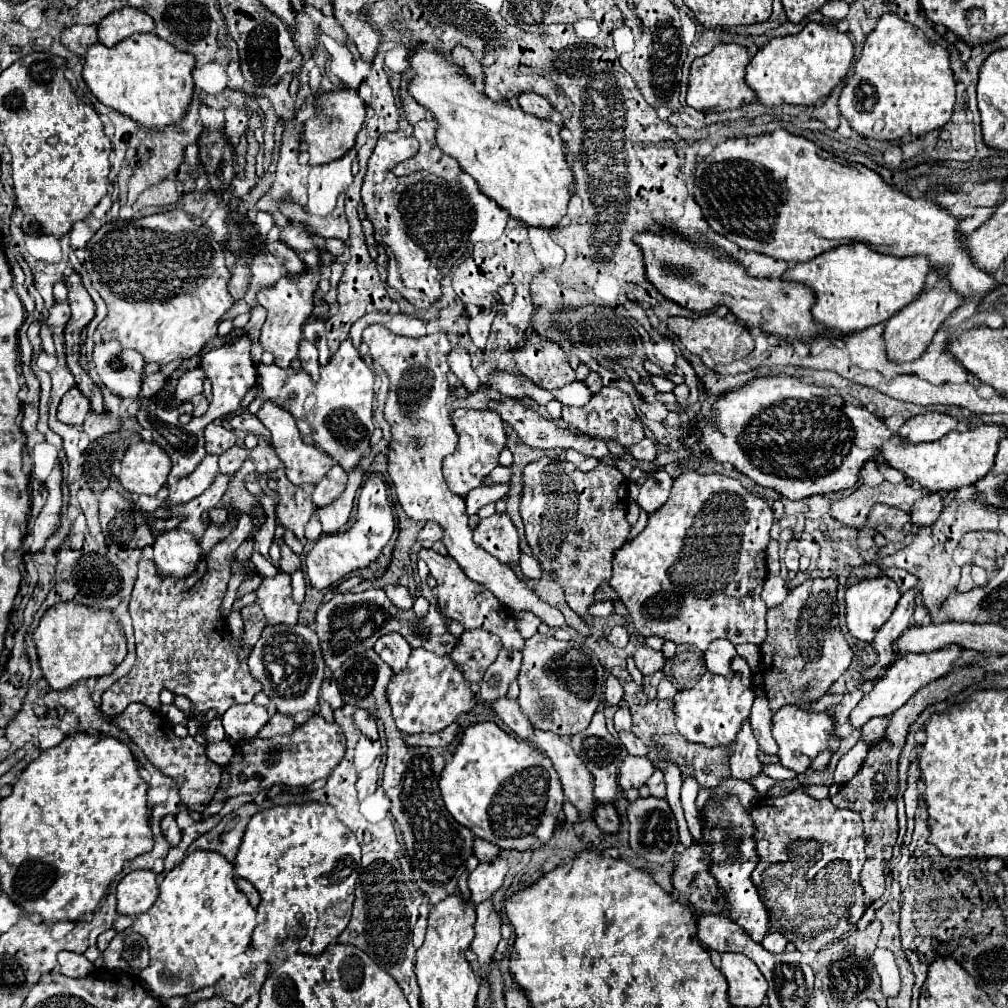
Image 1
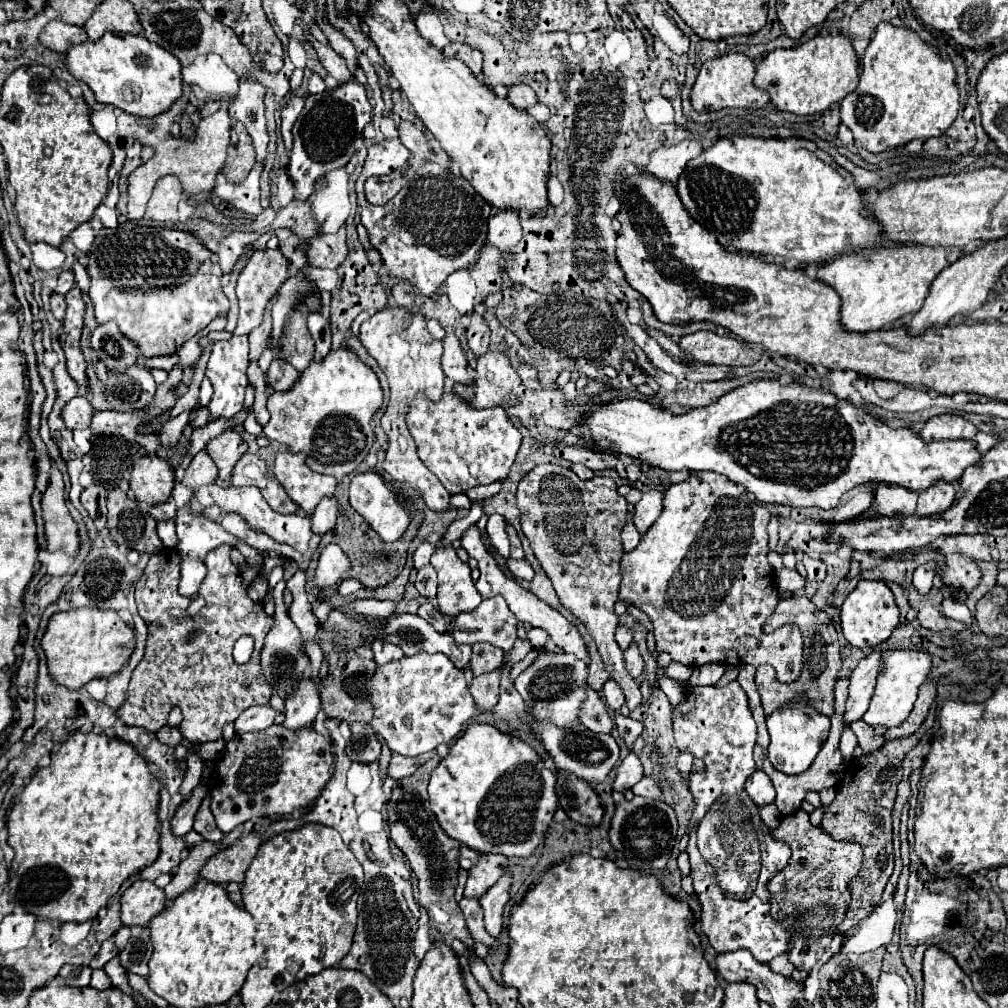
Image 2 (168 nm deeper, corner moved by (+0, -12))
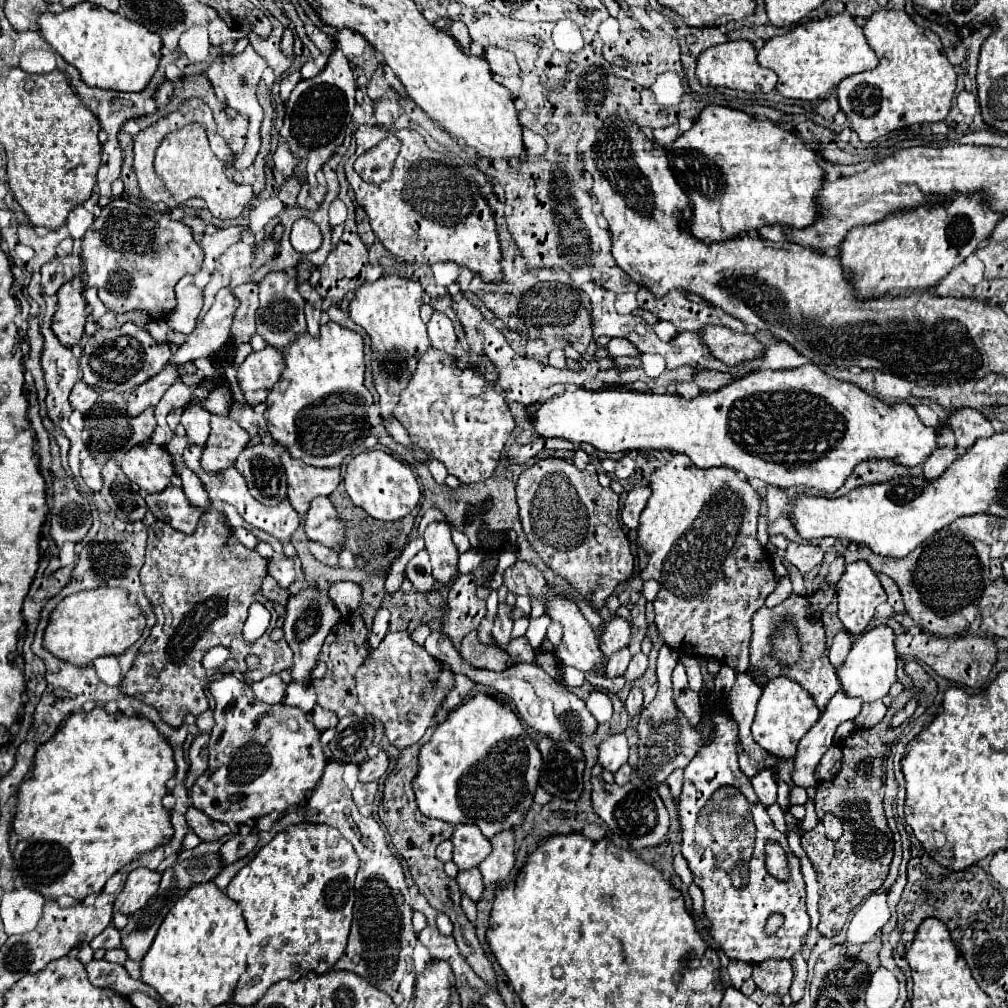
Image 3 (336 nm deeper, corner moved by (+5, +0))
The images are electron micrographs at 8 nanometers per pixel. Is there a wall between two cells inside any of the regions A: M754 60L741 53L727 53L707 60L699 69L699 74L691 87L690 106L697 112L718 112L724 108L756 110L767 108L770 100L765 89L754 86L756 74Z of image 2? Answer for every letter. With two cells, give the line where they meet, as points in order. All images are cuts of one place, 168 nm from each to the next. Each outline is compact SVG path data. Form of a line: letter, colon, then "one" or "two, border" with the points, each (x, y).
A: one

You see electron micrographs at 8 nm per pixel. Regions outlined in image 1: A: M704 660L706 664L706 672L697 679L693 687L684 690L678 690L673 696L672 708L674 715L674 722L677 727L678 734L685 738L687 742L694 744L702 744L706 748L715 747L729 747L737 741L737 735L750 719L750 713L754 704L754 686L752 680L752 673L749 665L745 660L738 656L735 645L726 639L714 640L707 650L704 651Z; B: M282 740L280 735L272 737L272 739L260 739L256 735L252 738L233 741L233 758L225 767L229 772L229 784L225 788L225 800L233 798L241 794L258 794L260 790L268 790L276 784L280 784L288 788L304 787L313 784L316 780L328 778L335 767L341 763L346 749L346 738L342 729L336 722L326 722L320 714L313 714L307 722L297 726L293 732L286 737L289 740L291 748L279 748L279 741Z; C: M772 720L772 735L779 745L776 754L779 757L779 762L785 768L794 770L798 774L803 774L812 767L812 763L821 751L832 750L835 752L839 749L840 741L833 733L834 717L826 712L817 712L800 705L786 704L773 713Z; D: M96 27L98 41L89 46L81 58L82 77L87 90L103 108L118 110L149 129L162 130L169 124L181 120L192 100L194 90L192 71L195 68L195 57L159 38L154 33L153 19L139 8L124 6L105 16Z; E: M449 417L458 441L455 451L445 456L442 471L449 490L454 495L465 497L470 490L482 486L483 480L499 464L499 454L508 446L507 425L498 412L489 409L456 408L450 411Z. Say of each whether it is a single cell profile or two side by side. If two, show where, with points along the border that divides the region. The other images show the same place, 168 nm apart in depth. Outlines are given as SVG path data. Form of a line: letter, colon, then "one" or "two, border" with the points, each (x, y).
A: two, border (737, 654), (730, 663), (731, 674), (729, 676), (706, 671)
B: one
C: one
D: two, border (153, 32), (134, 32), (112, 46), (97, 41)
E: one

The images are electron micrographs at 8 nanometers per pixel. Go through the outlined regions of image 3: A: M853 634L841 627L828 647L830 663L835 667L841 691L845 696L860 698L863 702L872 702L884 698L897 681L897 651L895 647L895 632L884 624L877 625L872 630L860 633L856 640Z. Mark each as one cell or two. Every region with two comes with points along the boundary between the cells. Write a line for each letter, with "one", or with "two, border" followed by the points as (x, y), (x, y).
A: two, border (853, 640), (848, 648), (848, 653), (835, 667)

